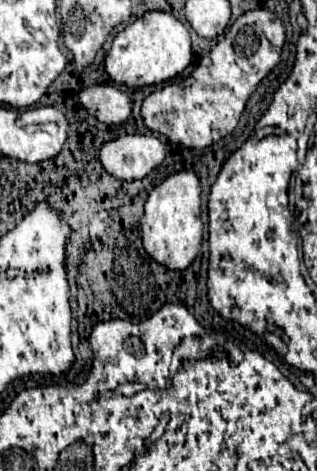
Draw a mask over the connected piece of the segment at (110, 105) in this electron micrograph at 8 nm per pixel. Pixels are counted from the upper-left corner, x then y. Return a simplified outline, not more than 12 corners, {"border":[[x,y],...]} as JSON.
{"border":[[91,86],[79,102],[105,124],[131,118],[131,98],[115,86]]}

